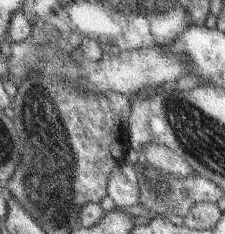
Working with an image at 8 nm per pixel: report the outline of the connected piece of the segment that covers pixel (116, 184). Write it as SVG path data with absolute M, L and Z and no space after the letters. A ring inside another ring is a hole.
M117 165L108 177L107 195L116 207L133 207L138 203L138 179L134 166Z

